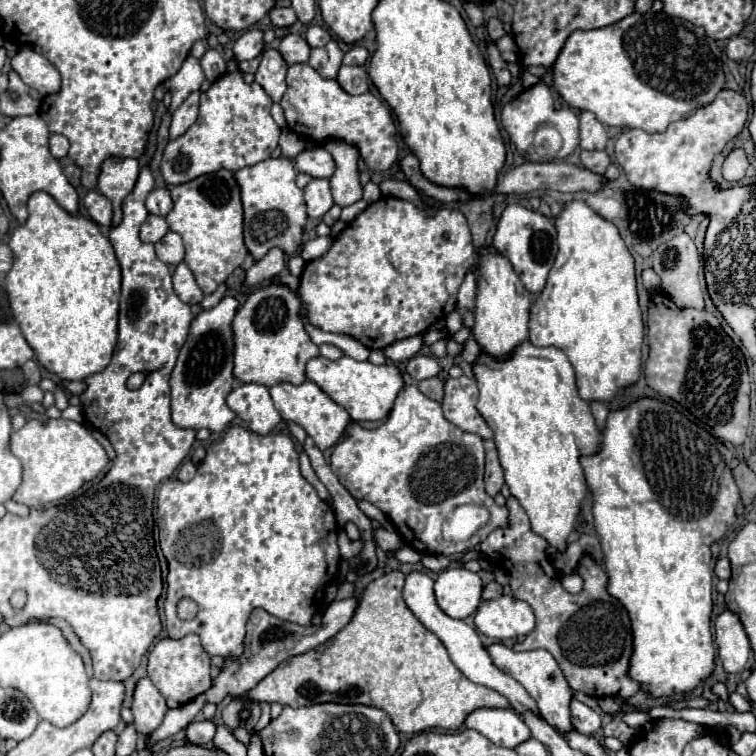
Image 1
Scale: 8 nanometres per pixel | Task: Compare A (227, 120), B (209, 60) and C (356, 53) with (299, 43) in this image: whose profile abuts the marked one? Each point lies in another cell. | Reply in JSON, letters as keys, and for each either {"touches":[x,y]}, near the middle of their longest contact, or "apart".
{"A":"apart","B":"apart","C":"apart"}

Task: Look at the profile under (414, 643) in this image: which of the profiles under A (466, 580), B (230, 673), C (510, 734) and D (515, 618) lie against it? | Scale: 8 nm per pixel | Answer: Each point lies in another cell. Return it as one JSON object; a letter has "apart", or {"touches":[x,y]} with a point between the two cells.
{"A":"apart","B":{"touches":[331,637]},"C":{"touches":[483,707]},"D":"apart"}

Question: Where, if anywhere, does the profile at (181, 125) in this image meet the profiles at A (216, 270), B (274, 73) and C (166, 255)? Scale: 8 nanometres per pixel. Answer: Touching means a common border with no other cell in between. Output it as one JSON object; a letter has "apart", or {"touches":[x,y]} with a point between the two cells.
{"A":"apart","B":"apart","C":"apart"}

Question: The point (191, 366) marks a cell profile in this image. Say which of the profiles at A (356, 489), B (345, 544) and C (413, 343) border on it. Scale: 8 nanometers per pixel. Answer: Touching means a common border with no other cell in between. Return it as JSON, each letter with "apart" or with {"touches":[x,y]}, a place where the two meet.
{"A":"apart","B":"apart","C":"apart"}

